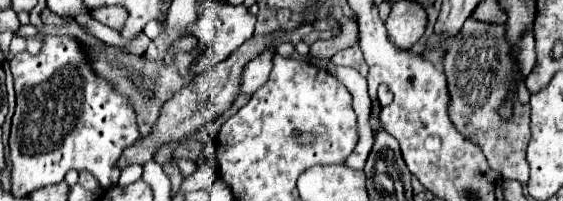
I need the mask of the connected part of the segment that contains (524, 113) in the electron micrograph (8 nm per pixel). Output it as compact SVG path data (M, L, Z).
M467 19L463 29L455 35L443 61L451 95L449 115L465 137L473 139L483 147L491 169L499 171L505 179L515 179L525 185L529 181L529 165L525 159L525 147L531 139L529 105L515 103L515 113L511 121L501 121L497 115L497 109L505 99L505 89L509 87L515 65L509 43L505 41L503 33L503 25L487 25L481 21Z

